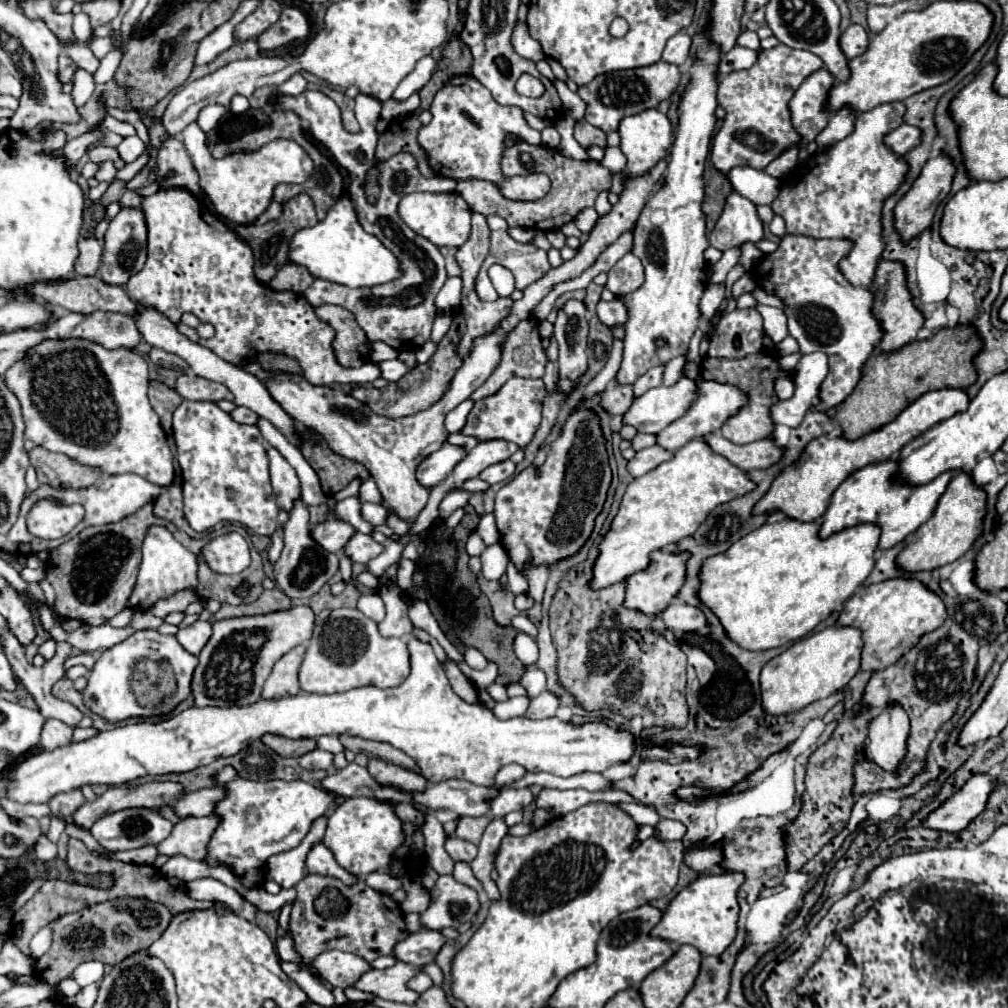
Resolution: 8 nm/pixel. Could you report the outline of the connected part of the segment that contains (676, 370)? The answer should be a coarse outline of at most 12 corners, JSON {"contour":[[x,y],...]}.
{"contour":[[685,354],[665,366],[663,384],[671,386],[681,378]]}

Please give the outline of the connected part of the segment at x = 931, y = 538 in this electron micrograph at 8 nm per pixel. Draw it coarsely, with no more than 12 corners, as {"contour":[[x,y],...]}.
{"contour":[[959,472],[897,562],[959,560],[983,534],[987,494]]}

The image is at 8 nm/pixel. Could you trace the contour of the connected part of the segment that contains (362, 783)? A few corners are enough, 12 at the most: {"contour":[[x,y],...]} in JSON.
{"contour":[[347,764],[321,780],[325,790],[411,802],[407,792],[377,784],[367,768]]}

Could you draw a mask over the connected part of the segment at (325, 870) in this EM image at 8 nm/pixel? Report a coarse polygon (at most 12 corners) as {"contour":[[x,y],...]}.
{"contour":[[325,844],[307,854],[309,874],[339,878],[353,886],[357,876],[339,866]]}

